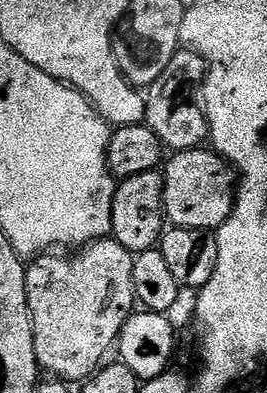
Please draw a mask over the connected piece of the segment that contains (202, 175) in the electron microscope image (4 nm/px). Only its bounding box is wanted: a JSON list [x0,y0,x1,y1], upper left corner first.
[164,147,236,230]

